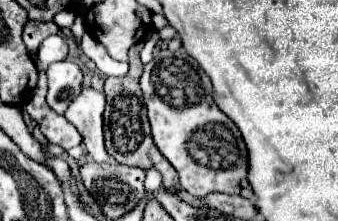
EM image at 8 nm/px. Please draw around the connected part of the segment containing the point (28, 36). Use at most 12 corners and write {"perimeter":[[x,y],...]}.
{"perimeter":[[27,22],[22,38],[31,56],[59,32],[55,22]]}

